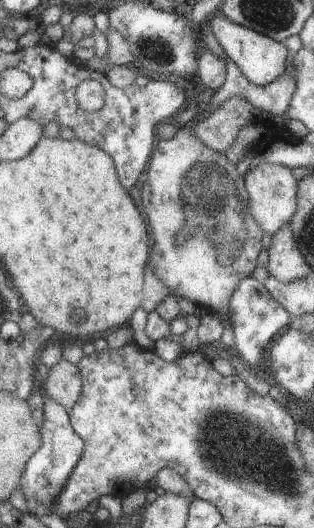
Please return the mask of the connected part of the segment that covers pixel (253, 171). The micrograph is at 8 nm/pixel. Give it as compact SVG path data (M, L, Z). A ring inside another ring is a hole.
M260 162L256 168L249 168L245 174L245 186L248 192L248 212L260 224L264 233L274 234L284 224L289 224L297 208L298 180L292 172L292 167Z

